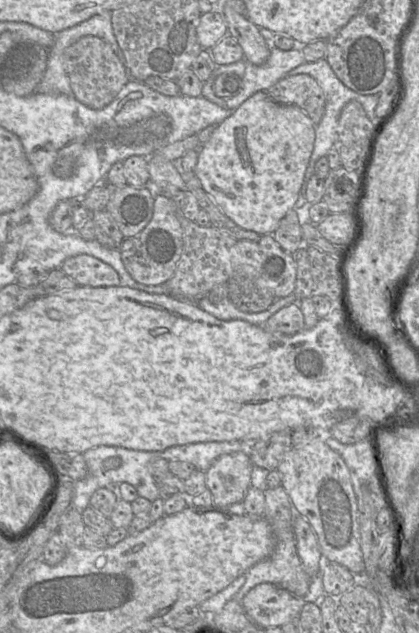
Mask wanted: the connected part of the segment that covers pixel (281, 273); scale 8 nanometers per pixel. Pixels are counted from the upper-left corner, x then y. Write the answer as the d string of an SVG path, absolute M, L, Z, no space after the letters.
M181 213L178 217L184 233L184 248L174 275L164 284L167 294L196 303L213 287L226 283L233 272L245 272L258 288L267 289L277 299L294 293L296 261L273 235L262 235L257 241L237 240L212 226L201 227Z

